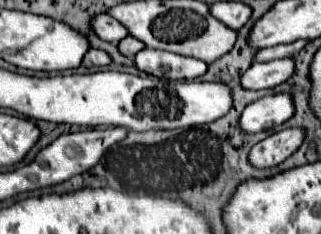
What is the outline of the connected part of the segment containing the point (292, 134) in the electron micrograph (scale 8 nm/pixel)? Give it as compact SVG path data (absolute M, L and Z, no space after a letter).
M285 128L279 130L271 136L267 136L265 140L261 140L259 144L255 144L255 148L249 154L249 160L255 166L277 166L281 164L285 158L289 158L305 140L305 130L303 128Z

